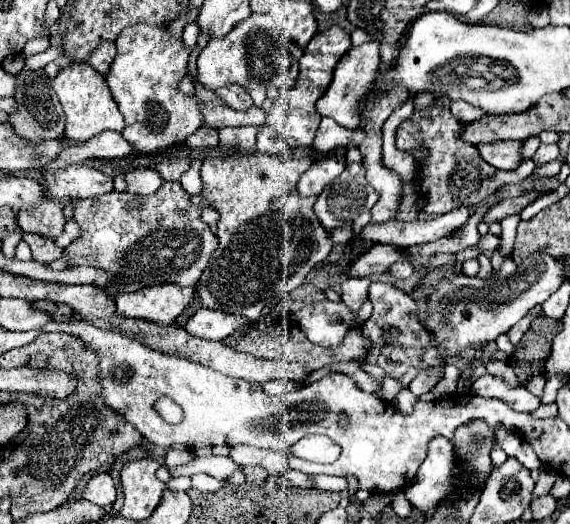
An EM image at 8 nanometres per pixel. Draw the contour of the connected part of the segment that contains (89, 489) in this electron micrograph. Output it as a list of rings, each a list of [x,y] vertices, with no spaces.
[[[106,472],[92,476],[88,480],[86,488],[82,490],[82,498],[90,500],[92,504],[98,504],[102,508],[110,506],[114,502],[114,498],[116,498],[116,488],[114,488],[112,478]]]

